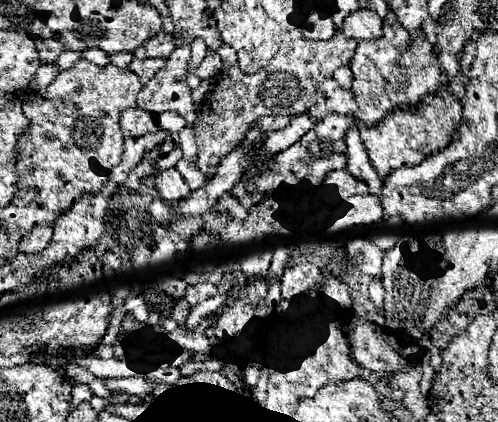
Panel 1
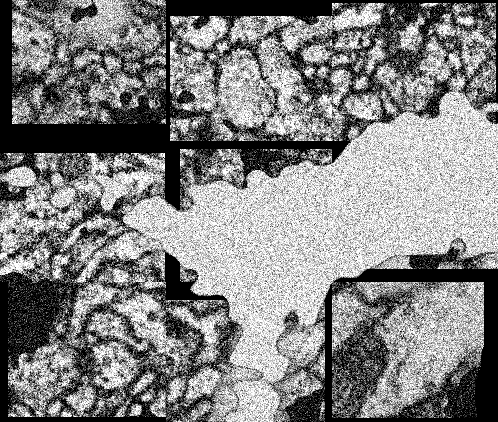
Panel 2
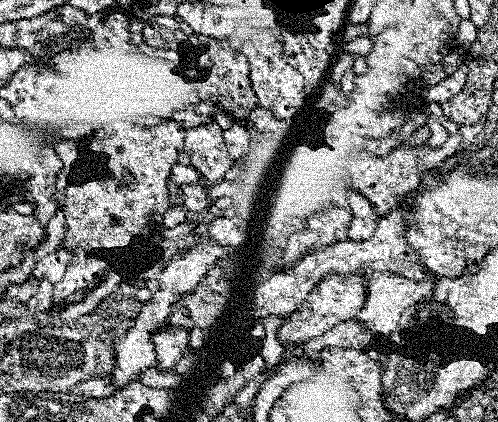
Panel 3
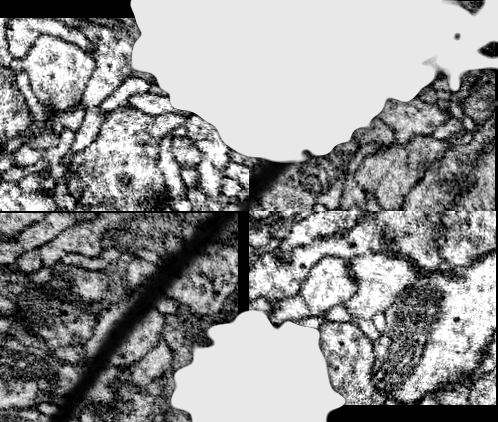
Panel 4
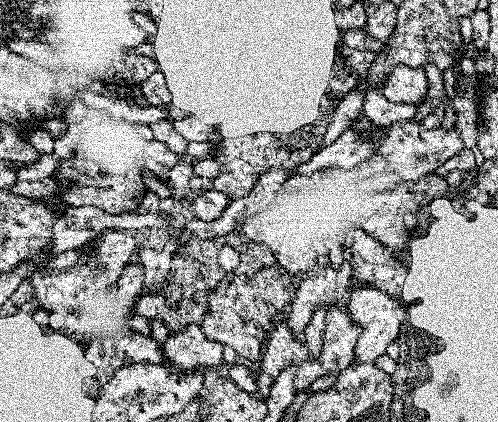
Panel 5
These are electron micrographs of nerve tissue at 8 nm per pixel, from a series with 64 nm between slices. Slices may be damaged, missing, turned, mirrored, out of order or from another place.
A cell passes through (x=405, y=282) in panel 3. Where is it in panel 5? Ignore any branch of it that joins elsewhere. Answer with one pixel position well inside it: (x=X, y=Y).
(x=380, y=314)

